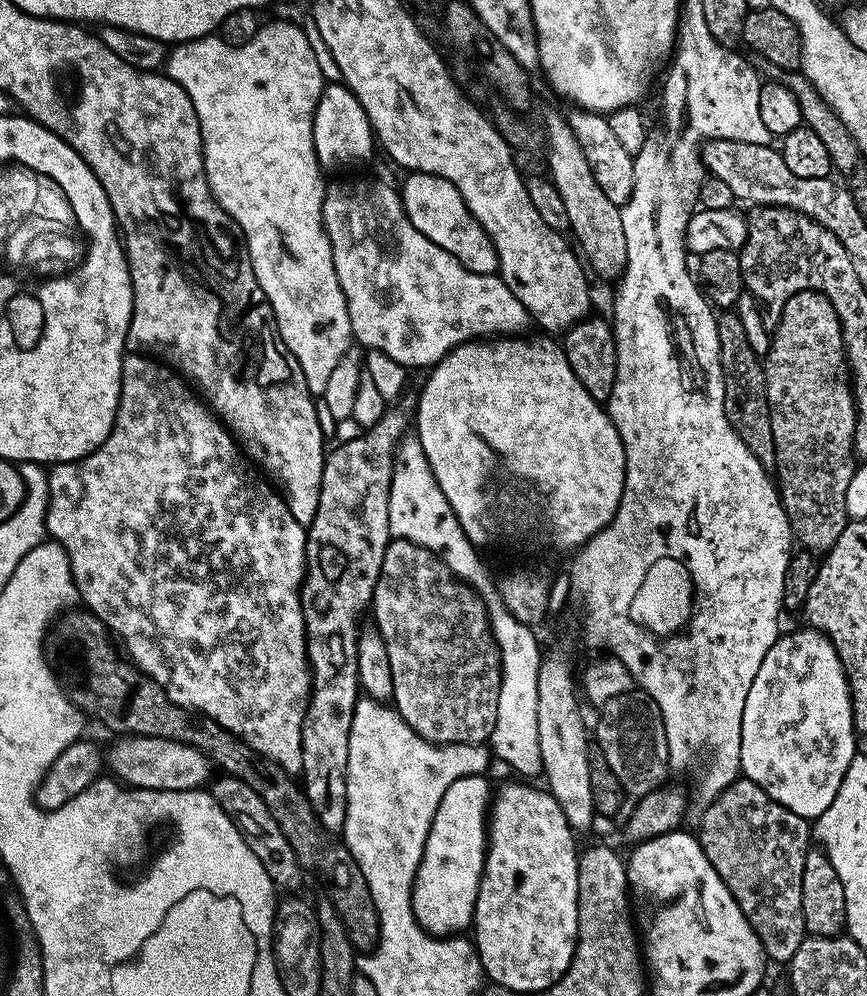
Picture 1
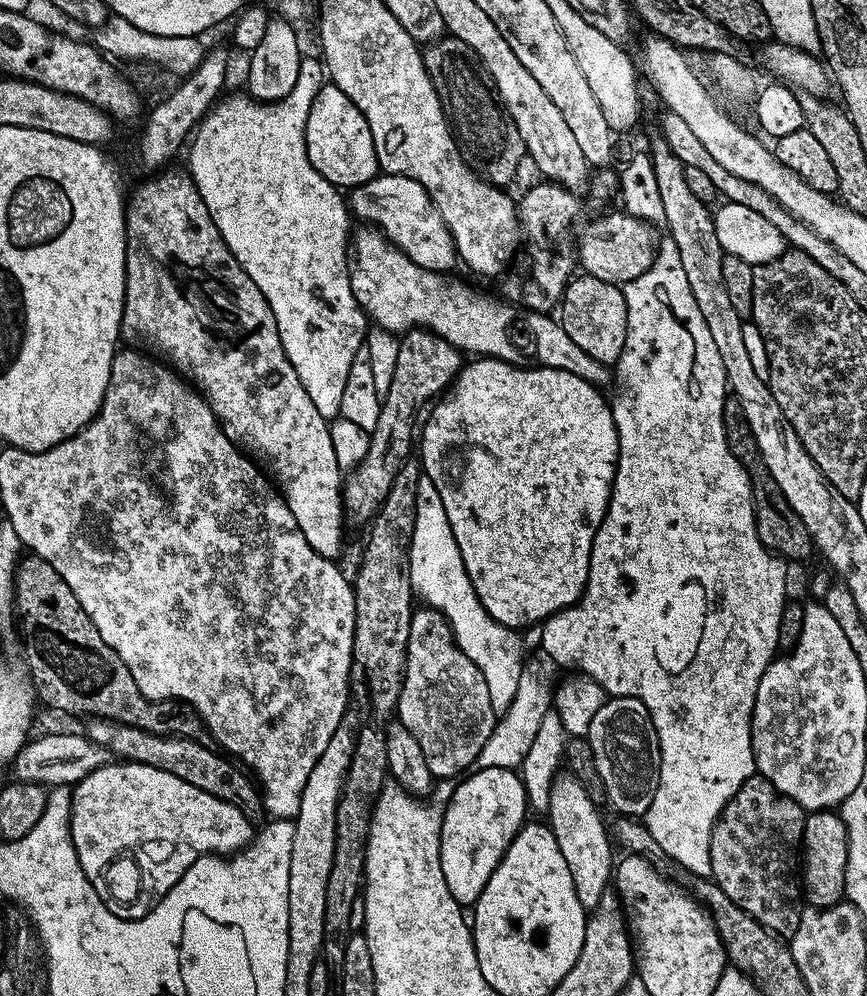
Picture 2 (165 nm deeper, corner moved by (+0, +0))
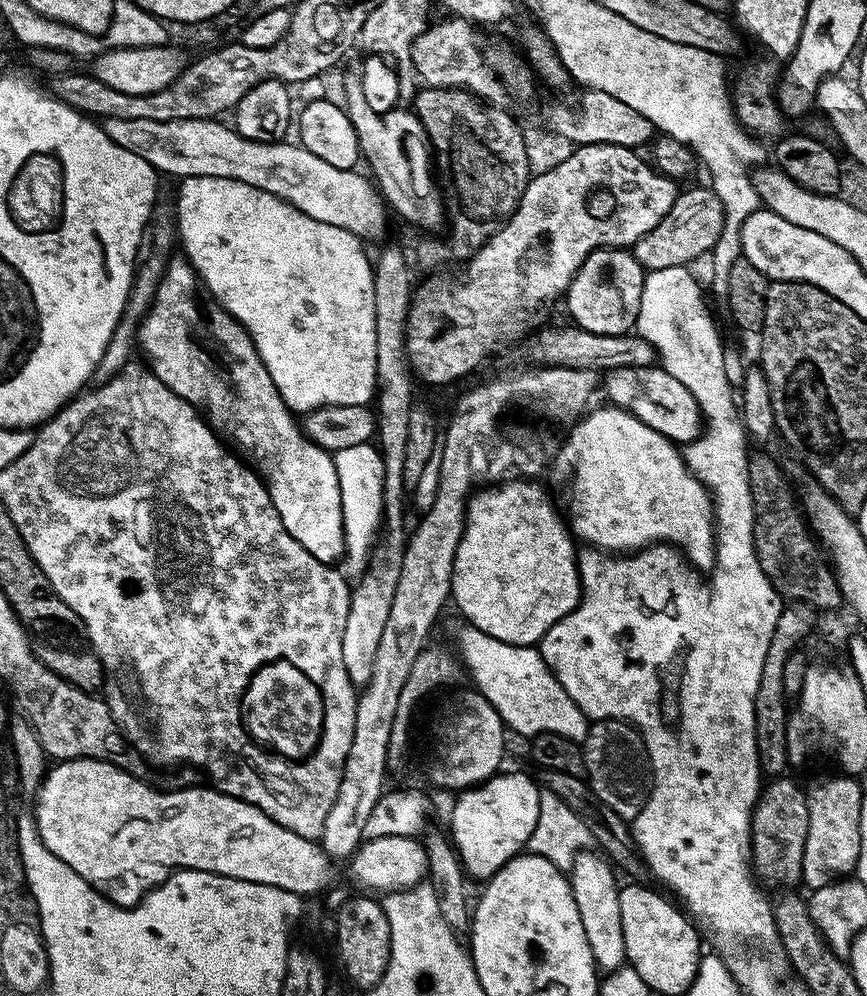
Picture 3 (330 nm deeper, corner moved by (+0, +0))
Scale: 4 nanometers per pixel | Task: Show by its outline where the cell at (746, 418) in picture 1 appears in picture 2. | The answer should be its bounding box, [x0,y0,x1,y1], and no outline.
[724,398,813,562]

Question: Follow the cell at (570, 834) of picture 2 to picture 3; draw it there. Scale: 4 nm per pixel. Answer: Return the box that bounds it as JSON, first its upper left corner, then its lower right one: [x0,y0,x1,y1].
[568,850,627,972]

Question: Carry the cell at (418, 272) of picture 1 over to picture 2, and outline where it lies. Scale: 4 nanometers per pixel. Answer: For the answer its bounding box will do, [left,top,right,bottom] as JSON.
[348,226,610,386]

